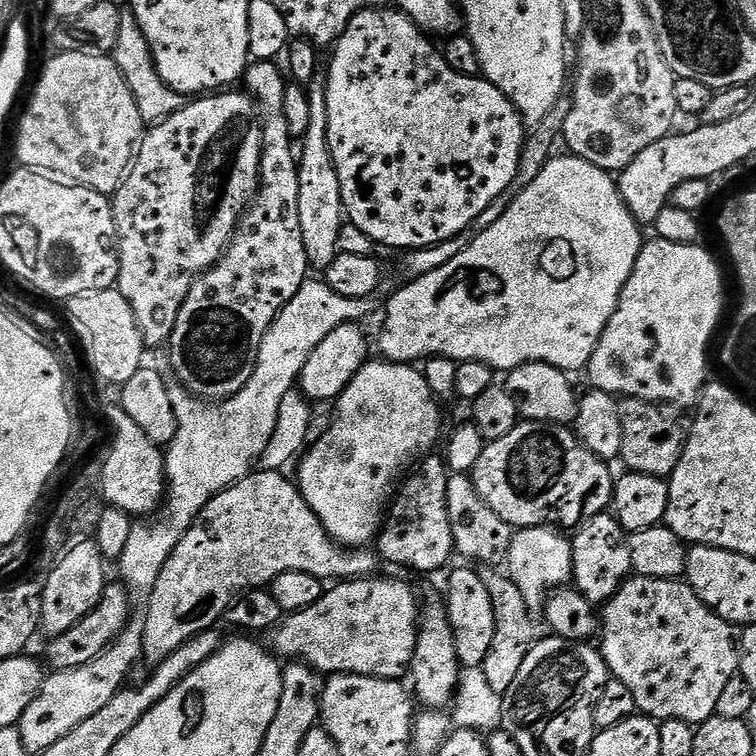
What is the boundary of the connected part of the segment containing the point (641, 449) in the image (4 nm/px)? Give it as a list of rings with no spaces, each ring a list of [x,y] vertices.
[[[620,400],[622,418],[622,450],[620,460],[629,472],[671,477],[672,471],[684,453],[690,431],[689,417],[684,417],[685,409],[674,404],[655,400]]]

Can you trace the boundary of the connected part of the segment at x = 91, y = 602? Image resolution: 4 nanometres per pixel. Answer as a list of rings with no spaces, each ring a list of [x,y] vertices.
[[[95,539],[82,542],[82,546],[74,546],[62,557],[51,565],[52,573],[48,576],[48,581],[43,581],[42,587],[42,618],[40,619],[40,628],[45,632],[45,637],[51,638],[58,634],[66,634],[70,626],[78,626],[104,593],[106,577],[104,577],[104,567],[106,561],[104,556],[98,550]]]

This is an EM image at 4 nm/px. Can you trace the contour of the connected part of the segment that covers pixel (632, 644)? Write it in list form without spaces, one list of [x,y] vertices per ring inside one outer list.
[[[633,575],[625,580],[602,608],[602,635],[598,651],[609,673],[634,694],[637,709],[651,720],[681,720],[693,726],[716,715],[718,697],[726,682],[740,671],[740,642],[737,629],[698,598],[683,579],[663,580]]]

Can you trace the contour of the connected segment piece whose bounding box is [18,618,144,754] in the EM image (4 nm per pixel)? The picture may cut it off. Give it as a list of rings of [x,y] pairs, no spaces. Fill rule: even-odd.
[[[133,618],[128,621],[128,627],[116,637],[115,642],[94,662],[86,662],[86,666],[78,666],[74,670],[62,670],[45,675],[40,692],[26,706],[18,725],[22,734],[22,742],[29,754],[39,754],[58,738],[66,738],[74,726],[82,726],[86,718],[98,714],[114,694],[125,687],[128,675],[136,663],[141,663],[144,655],[144,620]]]

